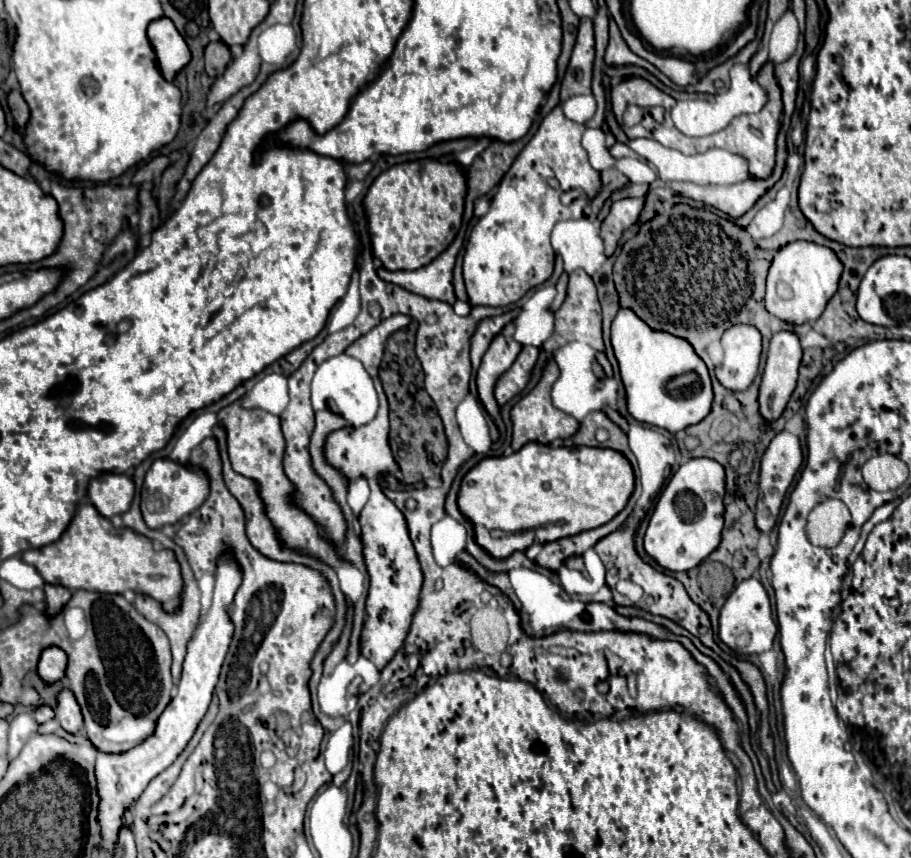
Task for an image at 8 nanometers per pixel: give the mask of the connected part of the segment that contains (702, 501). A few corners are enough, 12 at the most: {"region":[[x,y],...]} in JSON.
{"region":[[690,458],[654,502],[644,550],[696,568],[720,542],[724,468]]}

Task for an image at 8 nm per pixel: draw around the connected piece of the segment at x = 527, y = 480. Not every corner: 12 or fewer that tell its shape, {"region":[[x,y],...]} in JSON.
{"region":[[530,442],[460,482],[496,560],[610,522],[616,450]]}

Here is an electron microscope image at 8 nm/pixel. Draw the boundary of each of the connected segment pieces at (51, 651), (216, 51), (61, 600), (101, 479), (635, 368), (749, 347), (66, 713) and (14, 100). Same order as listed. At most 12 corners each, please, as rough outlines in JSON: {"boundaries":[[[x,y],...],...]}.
{"boundaries":[[[56,646],[44,648],[38,662],[42,682],[62,680],[66,654]],[[222,42],[206,46],[206,74],[220,76],[232,60]],[[46,584],[46,616],[60,614],[72,596],[68,588]],[[102,474],[88,484],[88,500],[104,518],[130,508],[134,482]],[[626,308],[610,340],[634,420],[676,434],[710,412],[686,340]],[[754,326],[722,336],[718,382],[744,392],[758,374],[762,352]],[[70,690],[58,696],[60,726],[78,734],[84,726],[80,706]],[[10,90],[8,108],[20,128],[26,126],[30,110],[20,90]]]}

